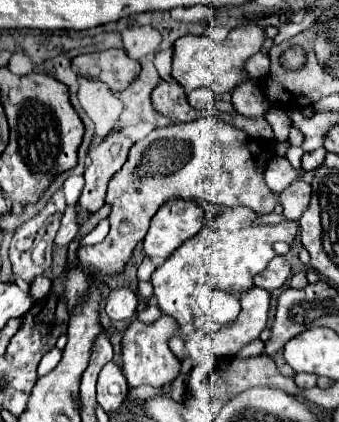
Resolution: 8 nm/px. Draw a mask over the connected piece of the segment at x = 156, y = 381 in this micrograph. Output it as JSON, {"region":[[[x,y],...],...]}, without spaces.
{"region":[[[161,315],[157,321],[149,325],[139,319],[135,319],[129,325],[129,329],[123,335],[123,373],[131,387],[139,387],[139,385],[163,387],[179,375],[181,362],[173,355],[167,343],[173,337],[173,333],[179,333],[179,327],[175,319],[171,319],[169,315]]]}

